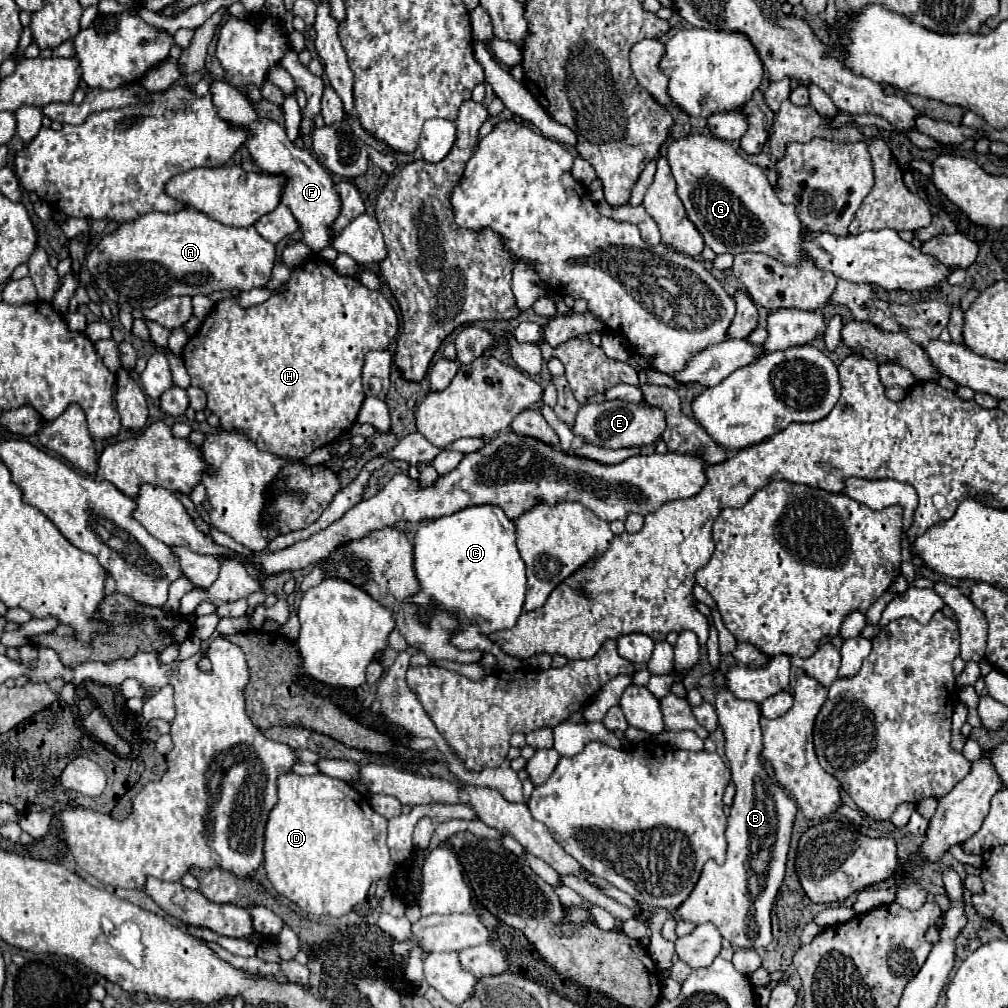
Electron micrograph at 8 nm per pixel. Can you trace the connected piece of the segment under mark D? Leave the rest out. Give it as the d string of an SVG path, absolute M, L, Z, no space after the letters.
M283 774L279 780L279 802L269 814L265 828L265 870L273 888L295 902L301 910L317 916L341 918L349 914L357 904L367 898L371 882L389 876L393 872L393 862L389 858L387 838L387 818L373 812L369 800L359 794L351 784L325 776L299 776Z

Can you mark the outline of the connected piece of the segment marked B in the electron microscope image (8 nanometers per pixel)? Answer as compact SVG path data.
M721 688L715 694L715 710L717 710L717 718L725 736L725 756L729 760L731 776L737 786L731 812L727 818L727 832L725 832L729 848L727 848L727 858L723 864L709 860L703 866L703 872L693 892L675 910L675 920L689 920L695 926L703 922L713 922L719 928L721 936L731 942L731 946L757 950L771 942L771 906L785 876L785 862L787 862L787 850L791 842L791 828L797 814L797 804L785 792L785 788L781 788L781 784L771 780L769 774L763 770L763 760L761 760L763 734L759 728L759 718L761 718L759 704L751 700L739 700L727 688Z

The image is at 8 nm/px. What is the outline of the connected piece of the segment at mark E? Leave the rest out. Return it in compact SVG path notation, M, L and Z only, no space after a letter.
M611 400L611 402L599 402L599 404L585 404L573 424L573 434L581 436L585 442L595 446L607 446L607 448L627 448L627 446L645 446L653 444L661 438L667 422L665 412L657 406L649 406L647 402L623 402L623 400Z

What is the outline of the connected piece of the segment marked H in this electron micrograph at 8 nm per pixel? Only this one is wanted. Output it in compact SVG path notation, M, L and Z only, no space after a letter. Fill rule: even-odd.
M313 254L303 266L295 268L295 272L291 274L291 278L287 282L287 290L283 294L271 296L267 302L251 306L251 308L241 308L231 298L225 298L225 300L217 302L215 308L211 310L211 314L205 318L201 330L183 348L183 362L185 362L187 372L191 376L191 386L197 386L197 388L205 390L207 408L221 418L221 428L225 428L225 430L241 428L257 444L259 450L271 452L271 454L281 456L281 458L301 460L301 458L309 456L313 450L333 444L337 438L341 438L343 434L347 434L351 430L351 426L355 424L357 414L361 410L361 404L365 400L365 392L363 392L363 384L361 384L363 356L369 350L385 350L389 346L389 340L397 334L397 328L399 328L397 314L395 314L393 306L383 298L381 292L371 290L371 288L363 286L361 282L355 282L351 276L339 276L331 268L331 264L327 264L317 254Z

